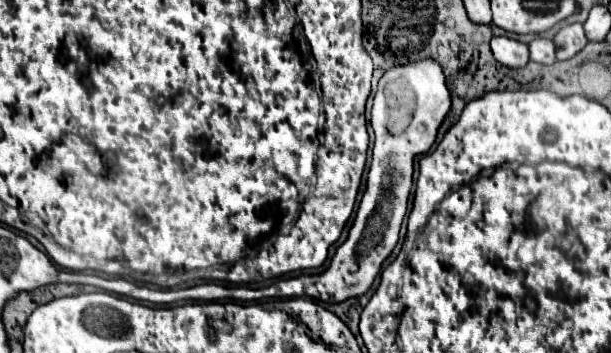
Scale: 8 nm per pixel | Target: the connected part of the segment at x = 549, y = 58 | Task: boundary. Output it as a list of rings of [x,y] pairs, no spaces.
[[[535,38],[529,44],[529,60],[539,62],[539,64],[553,64],[555,62],[555,48],[551,40],[545,38]]]

